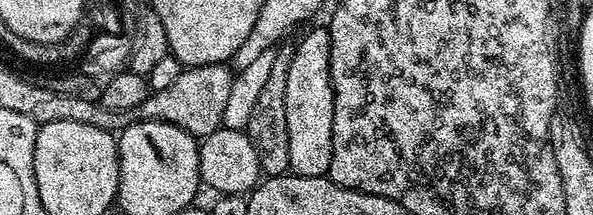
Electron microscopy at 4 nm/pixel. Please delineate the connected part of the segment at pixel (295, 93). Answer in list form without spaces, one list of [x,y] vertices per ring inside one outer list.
[[[325,26],[311,29],[301,41],[296,41],[291,66],[287,66],[287,154],[289,155],[290,169],[299,176],[324,176],[331,166],[333,157],[333,83],[329,69],[329,30]]]

